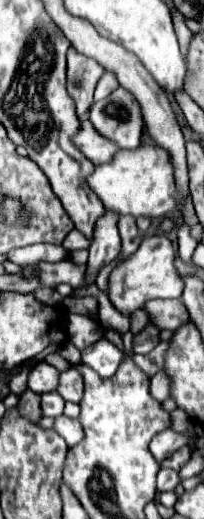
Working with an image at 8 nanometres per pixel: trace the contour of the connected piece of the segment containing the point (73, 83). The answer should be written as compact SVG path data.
M74 48L68 50L66 88L68 88L70 98L76 104L76 116L80 120L88 118L88 110L92 106L92 94L94 94L96 82L100 80L102 74L104 74L104 68L96 60L76 52Z

